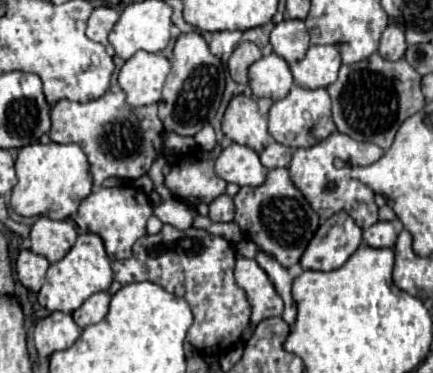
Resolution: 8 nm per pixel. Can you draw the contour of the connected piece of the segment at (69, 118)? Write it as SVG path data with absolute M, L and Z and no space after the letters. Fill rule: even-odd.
M106 92L98 100L80 104L70 100L60 100L52 108L52 142L68 144L76 142L84 150L90 162L90 172L94 176L94 186L102 186L102 182L110 176L136 180L148 174L150 166L162 156L166 130L158 118L158 106L130 106L126 102L124 92Z

